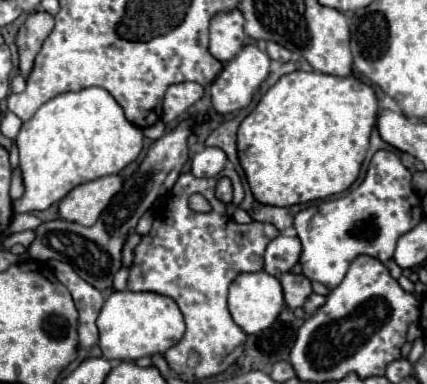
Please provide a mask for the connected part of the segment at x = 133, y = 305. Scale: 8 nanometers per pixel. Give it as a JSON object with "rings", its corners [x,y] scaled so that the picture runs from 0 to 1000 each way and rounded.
{"rings":[[[267,755],[244,786],[225,849],[234,859],[230,901],[248,938],[323,938],[333,927],[384,922],[431,875],[431,828],[412,786],[361,760]]]}

